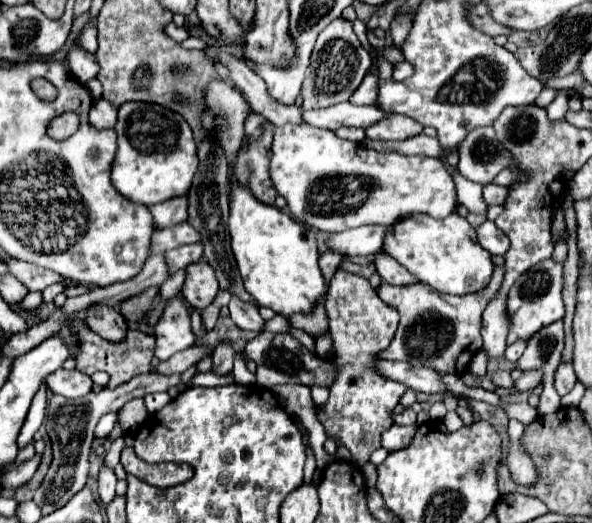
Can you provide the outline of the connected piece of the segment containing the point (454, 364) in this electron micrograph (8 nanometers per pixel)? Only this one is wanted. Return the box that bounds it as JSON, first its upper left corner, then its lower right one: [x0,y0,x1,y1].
[378,266,504,376]

